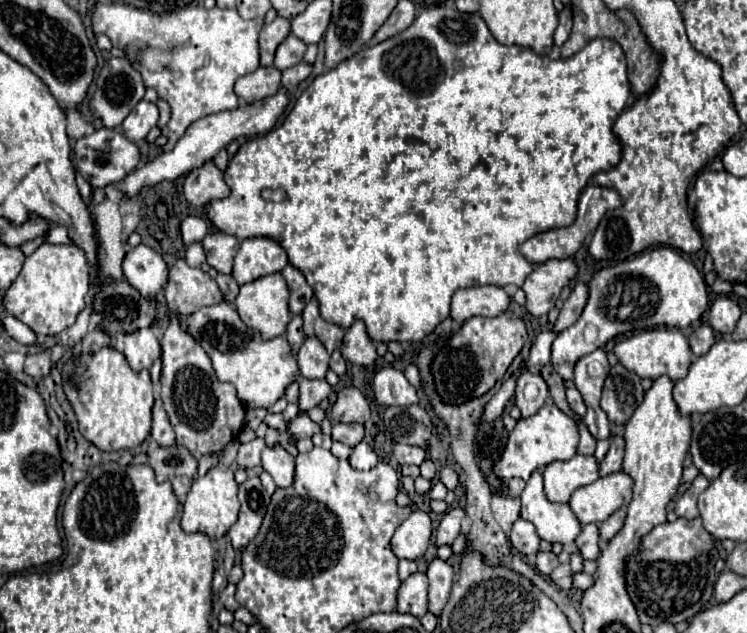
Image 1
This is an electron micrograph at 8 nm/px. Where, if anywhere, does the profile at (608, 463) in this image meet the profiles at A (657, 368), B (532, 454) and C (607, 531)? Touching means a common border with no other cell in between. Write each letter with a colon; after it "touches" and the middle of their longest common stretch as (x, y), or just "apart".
A: apart
B: apart
C: apart

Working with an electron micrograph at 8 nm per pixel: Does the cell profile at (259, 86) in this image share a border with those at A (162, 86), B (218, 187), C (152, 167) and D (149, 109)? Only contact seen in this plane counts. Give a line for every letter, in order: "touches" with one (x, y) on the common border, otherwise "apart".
A: touches (238, 78)
B: apart
C: touches (261, 99)
D: apart

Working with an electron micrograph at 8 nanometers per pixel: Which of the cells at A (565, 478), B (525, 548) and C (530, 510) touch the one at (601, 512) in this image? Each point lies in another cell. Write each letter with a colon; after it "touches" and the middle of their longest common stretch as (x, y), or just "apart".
A: touches (582, 485)
B: apart
C: touches (574, 514)

